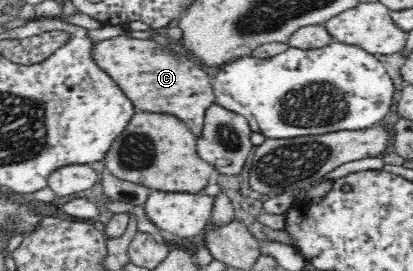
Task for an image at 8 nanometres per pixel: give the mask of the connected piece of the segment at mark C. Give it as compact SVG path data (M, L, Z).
M117 36L96 43L93 49L95 63L118 83L121 91L134 102L134 106L138 110L177 116L196 136L200 136L202 126L204 126L204 112L210 104L215 102L210 76L202 69L202 65L196 64L194 60L184 54L173 52L168 46L156 42L154 39Z

